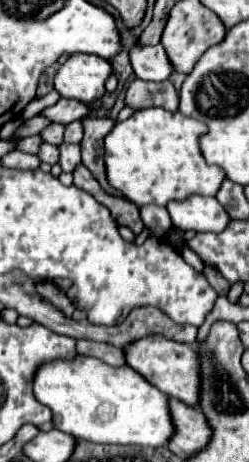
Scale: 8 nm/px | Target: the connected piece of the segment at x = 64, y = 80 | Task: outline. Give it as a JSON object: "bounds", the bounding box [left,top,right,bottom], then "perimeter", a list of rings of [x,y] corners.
{"bounds":[55,53,113,103],"perimeter":[[[75,53],[59,67],[55,89],[61,97],[91,103],[105,95],[105,81],[111,75],[113,67],[107,59],[89,53]]]}

